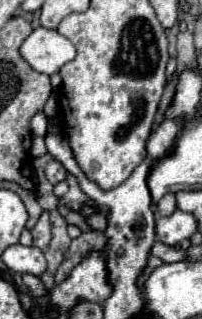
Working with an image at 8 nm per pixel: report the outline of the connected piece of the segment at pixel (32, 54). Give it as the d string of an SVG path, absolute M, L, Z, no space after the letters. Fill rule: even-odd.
M38 27L34 33L22 43L22 57L38 71L38 73L58 73L64 63L76 57L76 49L72 41L62 37L54 29Z

